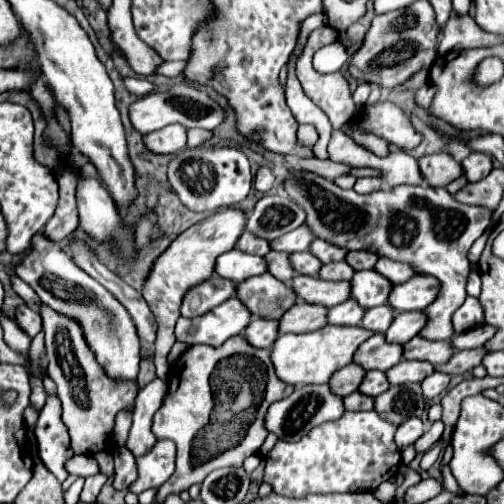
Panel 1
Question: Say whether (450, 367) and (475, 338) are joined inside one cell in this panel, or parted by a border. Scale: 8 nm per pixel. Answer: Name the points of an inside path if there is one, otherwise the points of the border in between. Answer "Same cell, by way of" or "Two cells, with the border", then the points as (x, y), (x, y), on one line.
Two cells, with the border (456, 351), (480, 348), (481, 346), (484, 347)

